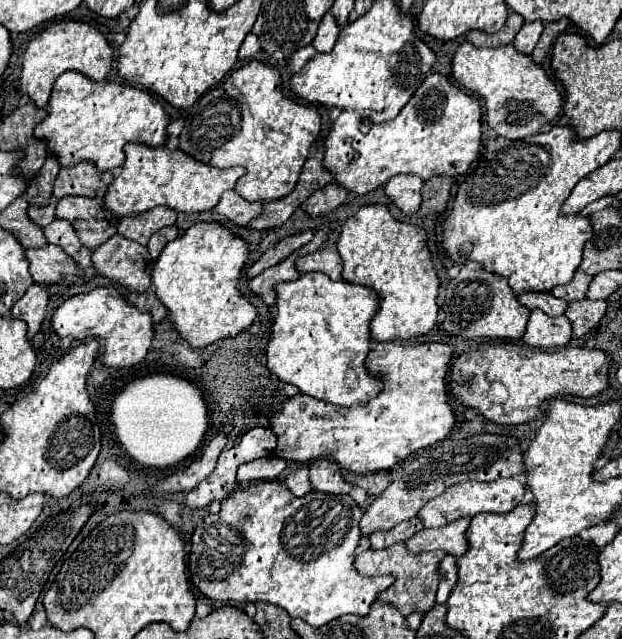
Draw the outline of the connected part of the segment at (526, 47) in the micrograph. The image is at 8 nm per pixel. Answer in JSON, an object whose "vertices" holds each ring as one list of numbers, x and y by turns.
{"vertices":[[535,21,535,23,525,23,523,29,517,33,513,45,519,53,523,55,531,55,531,51,535,49,539,37,541,37,541,31,543,31,543,23,541,21]]}

